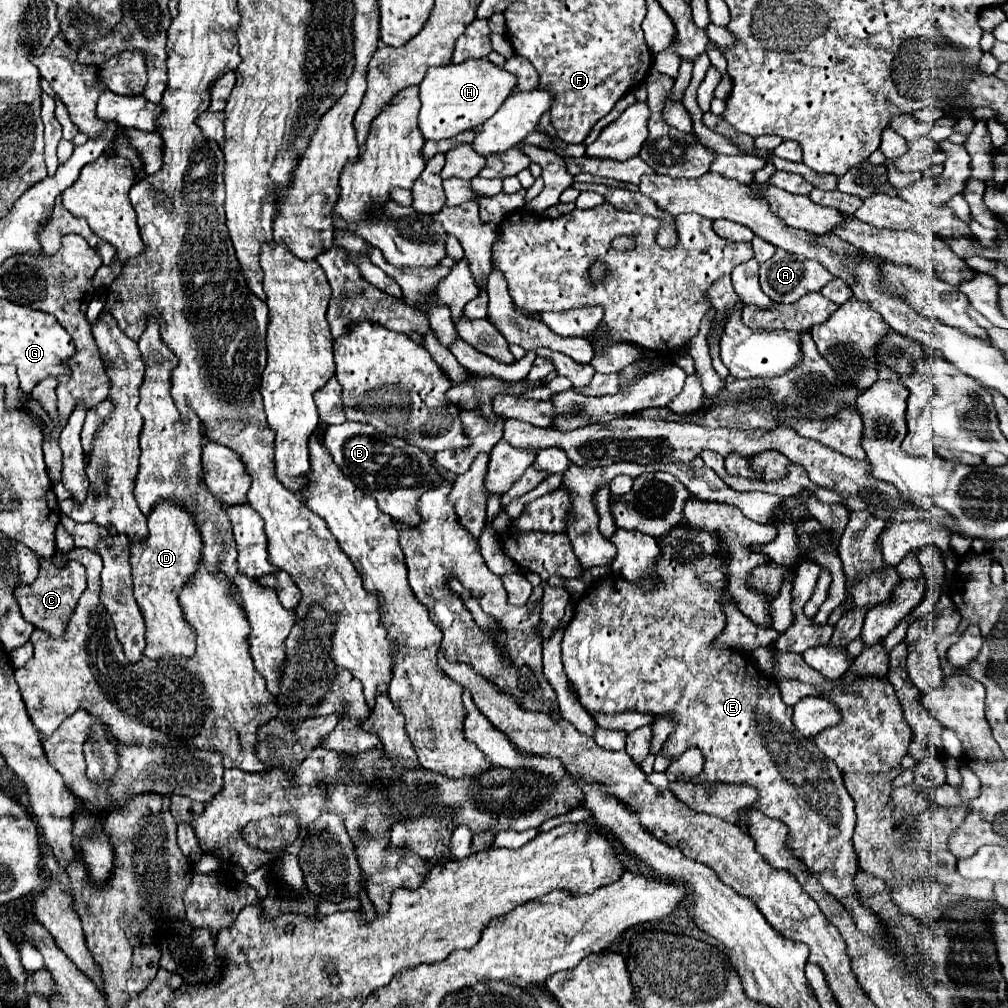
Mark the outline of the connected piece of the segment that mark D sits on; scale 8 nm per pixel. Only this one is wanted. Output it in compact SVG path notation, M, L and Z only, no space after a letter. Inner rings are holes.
M160 501L152 515L148 517L148 539L142 543L134 543L130 549L130 565L132 565L132 577L134 577L134 597L140 605L140 611L146 621L146 649L144 655L150 659L162 659L164 655L170 657L192 657L196 653L196 633L192 633L192 627L184 621L184 613L178 603L180 589L190 583L194 577L198 563L200 563L200 533L196 529L196 523L192 521L190 513L180 509L180 505L174 505L172 501Z

